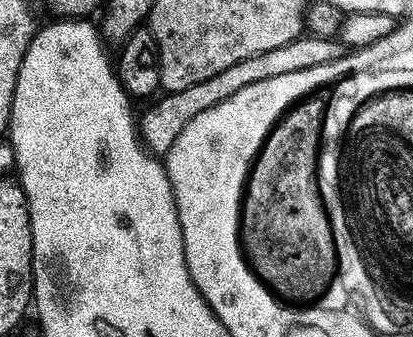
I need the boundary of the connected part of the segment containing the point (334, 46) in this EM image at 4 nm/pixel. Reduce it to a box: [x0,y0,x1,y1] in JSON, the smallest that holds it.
[137,34,345,154]

